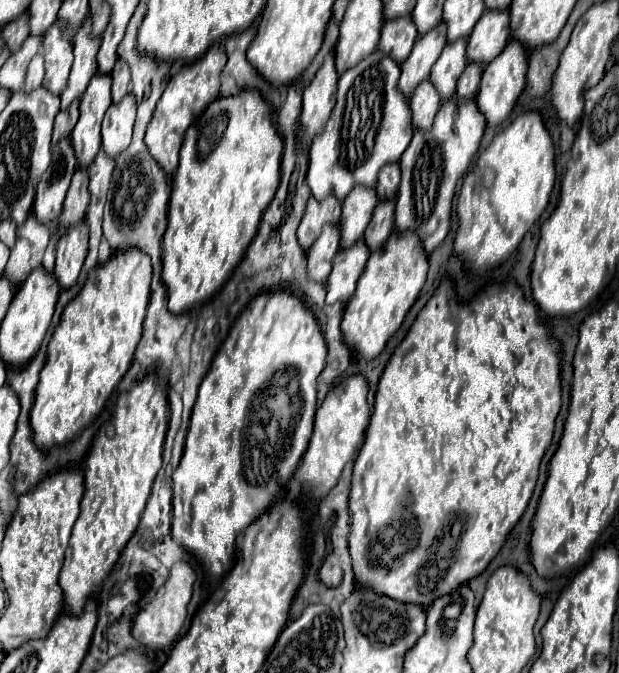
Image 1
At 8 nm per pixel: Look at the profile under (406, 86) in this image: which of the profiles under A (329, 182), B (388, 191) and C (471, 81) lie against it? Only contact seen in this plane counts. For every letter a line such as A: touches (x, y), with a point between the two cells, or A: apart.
A: touches (398, 86)
B: apart
C: apart

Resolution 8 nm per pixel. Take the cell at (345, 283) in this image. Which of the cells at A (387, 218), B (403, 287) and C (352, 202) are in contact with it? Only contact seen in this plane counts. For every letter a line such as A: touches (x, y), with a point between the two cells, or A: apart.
A: touches (366, 244)
B: touches (358, 280)
C: touches (352, 244)

